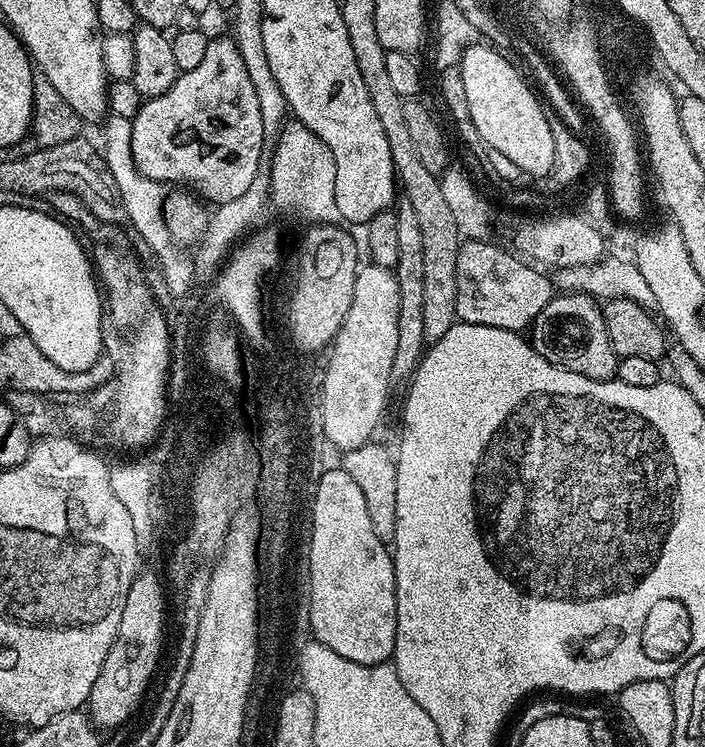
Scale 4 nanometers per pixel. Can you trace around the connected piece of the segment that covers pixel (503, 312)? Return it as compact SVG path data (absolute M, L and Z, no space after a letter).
M465 239L460 245L456 259L457 317L466 324L494 326L498 330L523 333L531 329L542 306L552 300L553 281L549 277L547 280L539 267L492 243L488 240Z

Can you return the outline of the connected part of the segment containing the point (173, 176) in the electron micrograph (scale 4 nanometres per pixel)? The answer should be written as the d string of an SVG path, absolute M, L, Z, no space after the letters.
M231 35L209 39L202 63L194 66L194 70L182 72L166 94L145 100L132 119L132 157L137 170L165 186L187 186L205 201L212 200L213 205L225 204L230 202L230 198L242 198L242 194L246 194L262 163L263 156L260 155L264 147L266 141L262 130L262 110L258 110L258 94L254 94L254 82L250 82L246 62Z

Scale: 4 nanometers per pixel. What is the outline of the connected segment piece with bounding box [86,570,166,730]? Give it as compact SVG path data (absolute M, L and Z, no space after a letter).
M137 571L130 594L126 594L118 634L110 646L110 654L106 654L106 662L102 662L102 671L94 682L94 690L90 690L86 715L100 730L119 729L124 726L120 724L126 723L139 710L148 692L148 683L156 672L156 663L160 660L160 647L164 644L166 588L160 576L158 578L154 573L144 571Z

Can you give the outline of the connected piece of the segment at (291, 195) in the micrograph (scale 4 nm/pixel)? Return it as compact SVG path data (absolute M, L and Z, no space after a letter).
M292 118L285 121L280 136L274 141L276 153L270 159L272 182L270 204L292 220L336 222L340 220L334 198L336 167L332 151L303 123Z

